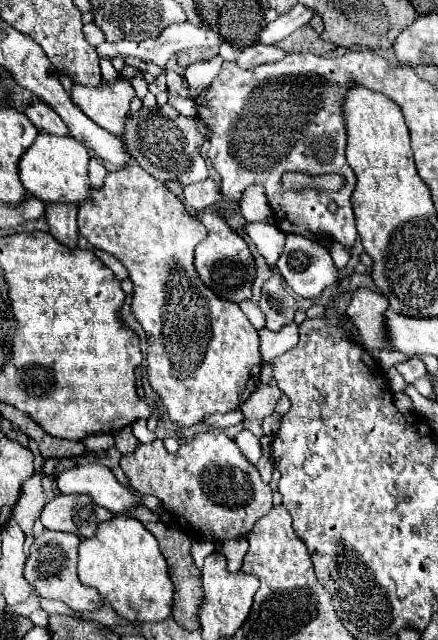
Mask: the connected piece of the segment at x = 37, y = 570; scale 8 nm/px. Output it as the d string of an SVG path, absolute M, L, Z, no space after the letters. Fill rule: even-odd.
M44 530L38 538L34 538L34 544L30 546L30 554L24 564L24 578L32 584L36 594L42 598L60 600L76 612L94 612L100 610L104 600L94 588L88 588L78 580L78 572L76 572L78 544L80 538L76 534Z

